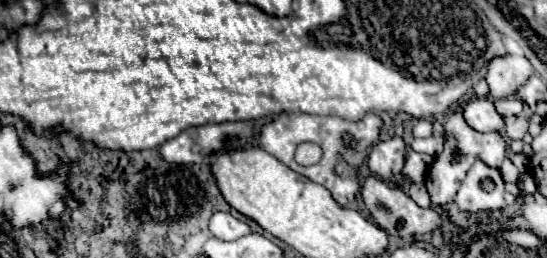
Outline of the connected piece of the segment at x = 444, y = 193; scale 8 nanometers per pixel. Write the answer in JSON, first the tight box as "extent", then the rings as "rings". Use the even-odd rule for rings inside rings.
{"extent":[426,113,506,207],"rings":[[[452,113],[446,121],[446,143],[440,155],[436,155],[428,175],[426,175],[426,189],[430,193],[434,207],[444,207],[446,203],[454,201],[458,185],[462,183],[462,177],[466,177],[468,169],[474,165],[476,159],[482,159],[490,167],[500,167],[506,159],[506,143],[500,133],[478,133],[472,127],[466,125],[462,113]]]}

